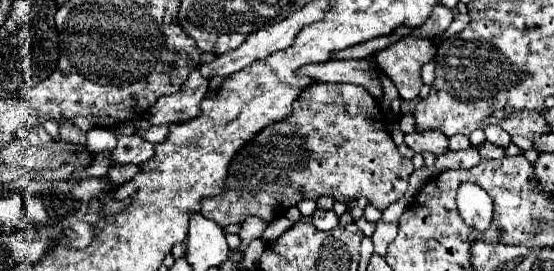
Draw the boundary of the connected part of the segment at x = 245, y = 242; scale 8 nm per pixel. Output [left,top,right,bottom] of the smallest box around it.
[239,216,269,250]

